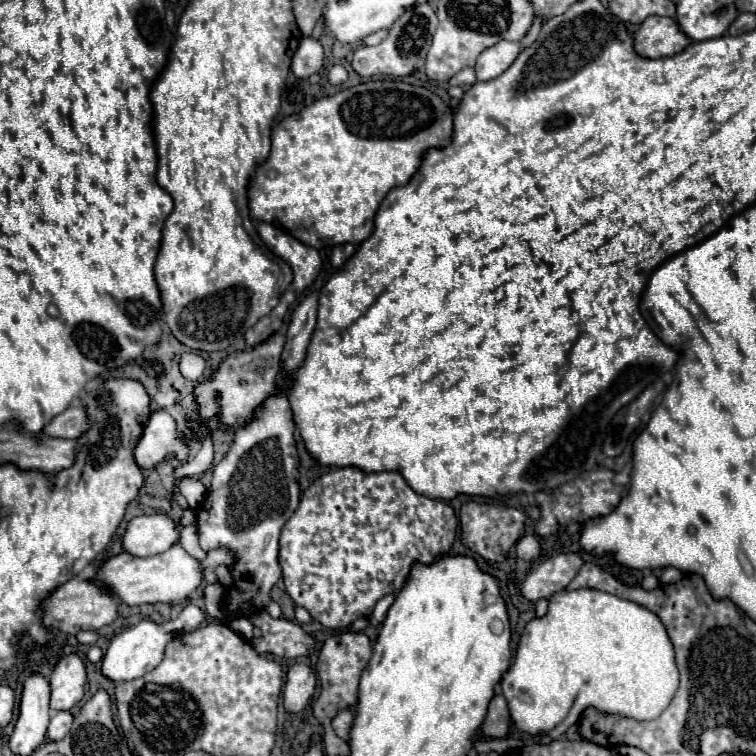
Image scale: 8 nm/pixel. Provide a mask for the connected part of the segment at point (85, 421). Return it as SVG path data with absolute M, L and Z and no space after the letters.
M69 406L65 412L55 416L43 430L45 436L53 438L79 438L89 430L89 416L79 406Z

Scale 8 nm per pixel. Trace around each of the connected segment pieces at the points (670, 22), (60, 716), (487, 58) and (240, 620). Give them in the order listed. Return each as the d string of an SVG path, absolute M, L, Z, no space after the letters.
M649 16L639 30L633 34L633 48L643 58L661 58L675 56L685 50L689 38L679 30L673 18Z
M57 712L51 716L51 722L49 722L49 740L61 740L69 734L71 730L71 724L73 724L73 716L69 712Z
M501 40L501 42L493 44L491 48L483 50L477 58L477 64L475 64L477 80L497 78L515 62L517 54L519 54L519 44L509 42L509 40Z
M246 616L233 617L230 622L230 628L233 631L241 634L247 640L251 640L253 637L252 630L254 626L251 624L251 622L249 622L249 619Z

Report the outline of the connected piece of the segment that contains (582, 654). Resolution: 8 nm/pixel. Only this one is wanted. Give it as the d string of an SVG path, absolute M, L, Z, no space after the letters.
M563 590L551 596L549 610L543 618L533 618L519 640L513 666L505 672L501 680L503 696L507 698L511 718L519 730L529 734L545 734L565 720L573 708L579 690L585 694L587 704L595 704L597 710L629 716L635 720L657 718L671 702L679 686L679 672L675 666L673 646L653 612L631 600L617 598L601 590Z

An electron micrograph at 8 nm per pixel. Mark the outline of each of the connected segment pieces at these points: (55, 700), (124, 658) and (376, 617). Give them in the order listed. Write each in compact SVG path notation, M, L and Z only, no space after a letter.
M71 654L57 662L49 684L51 684L51 710L71 710L85 694L85 664L79 656Z
M190 604L181 611L175 620L169 620L169 622L163 622L163 624L157 624L153 620L141 620L139 624L123 630L121 634L111 638L109 648L107 648L105 656L103 656L103 674L107 678L111 678L113 682L141 678L143 674L157 668L157 664L161 664L165 646L175 636L195 630L206 618L207 615L200 608Z
M389 594L389 596L383 596L383 598L377 602L377 606L375 606L373 614L369 616L369 622L371 622L373 626L377 626L377 624L381 624L381 622L383 622L383 618L385 618L385 614L387 614L389 606L393 604L393 600L395 600L395 596L393 596L393 594Z

